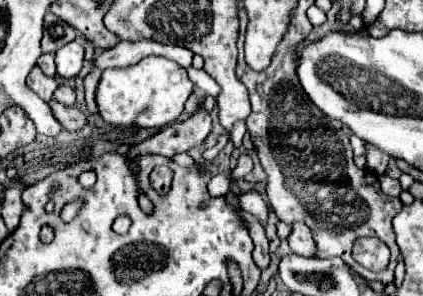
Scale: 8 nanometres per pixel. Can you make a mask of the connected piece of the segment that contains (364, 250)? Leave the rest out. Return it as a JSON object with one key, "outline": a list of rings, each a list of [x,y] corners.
{"outline":[[[364,236],[364,238],[358,238],[354,242],[352,256],[364,268],[374,270],[374,272],[380,272],[380,270],[384,270],[388,266],[390,250],[388,250],[386,244],[382,244],[382,240],[378,240],[374,236]]]}

